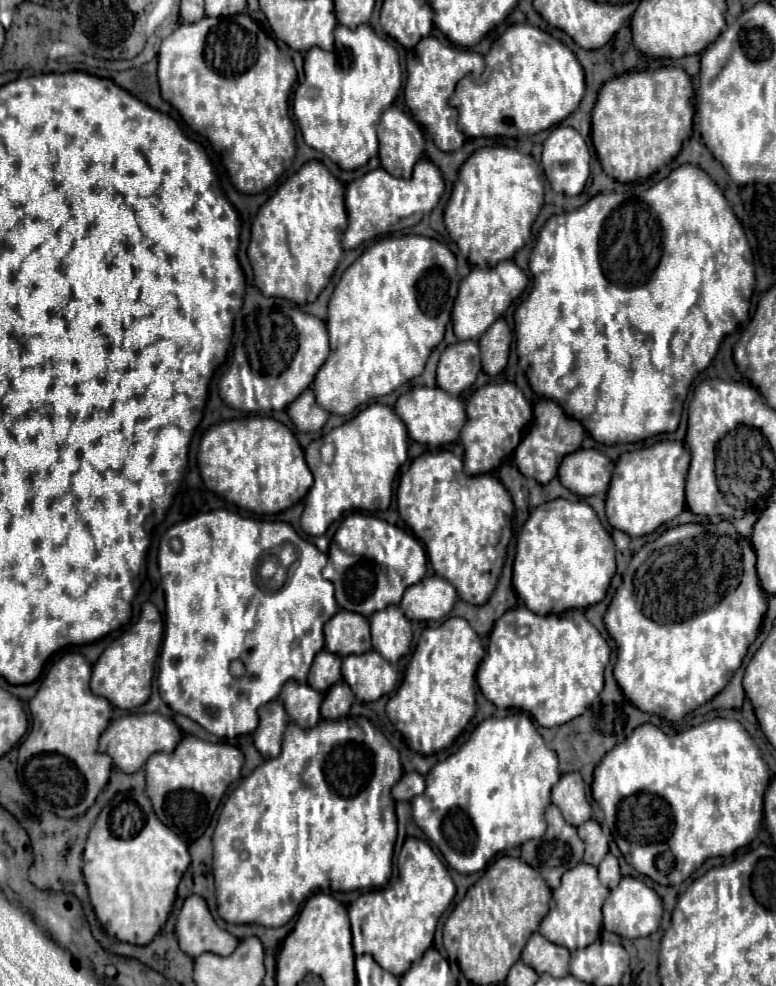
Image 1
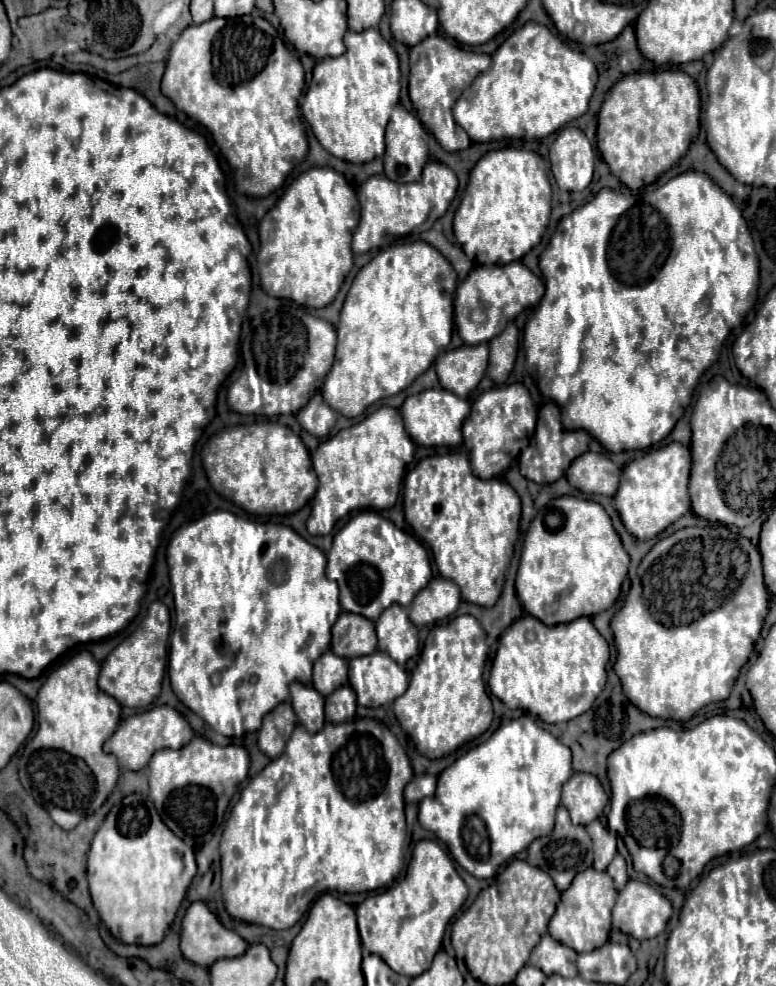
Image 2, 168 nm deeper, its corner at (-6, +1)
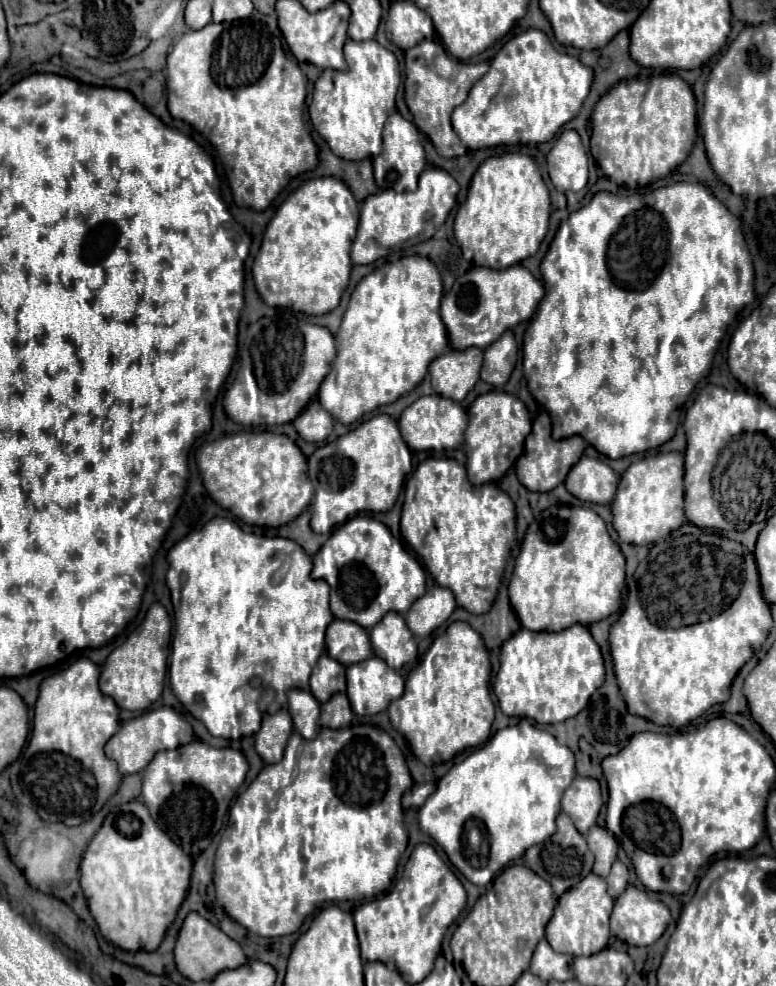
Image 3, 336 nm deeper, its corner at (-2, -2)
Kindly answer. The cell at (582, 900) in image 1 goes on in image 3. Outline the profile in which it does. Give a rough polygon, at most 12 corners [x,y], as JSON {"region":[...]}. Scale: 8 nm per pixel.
{"region":[[589,874],[559,898],[545,938],[557,952],[597,954],[613,898]]}

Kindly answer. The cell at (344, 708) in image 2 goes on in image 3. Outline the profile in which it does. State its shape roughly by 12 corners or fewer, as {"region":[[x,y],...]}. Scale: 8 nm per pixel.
{"region":[[347,694],[321,704],[322,728],[349,726],[353,712]]}

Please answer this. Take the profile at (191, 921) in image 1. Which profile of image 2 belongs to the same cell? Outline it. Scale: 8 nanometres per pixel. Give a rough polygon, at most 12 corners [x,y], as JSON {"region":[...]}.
{"region":[[203,901],[183,917],[181,953],[209,967],[239,957],[247,941]]}

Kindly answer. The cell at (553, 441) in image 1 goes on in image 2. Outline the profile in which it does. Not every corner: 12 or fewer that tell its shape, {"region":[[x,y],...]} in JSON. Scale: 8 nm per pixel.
{"region":[[555,403],[539,409],[537,431],[519,457],[521,475],[557,481],[589,447],[567,431]]}

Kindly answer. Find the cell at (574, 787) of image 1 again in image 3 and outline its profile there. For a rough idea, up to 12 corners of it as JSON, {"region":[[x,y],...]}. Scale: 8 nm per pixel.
{"region":[[577,776],[561,798],[581,834],[597,822],[599,782]]}

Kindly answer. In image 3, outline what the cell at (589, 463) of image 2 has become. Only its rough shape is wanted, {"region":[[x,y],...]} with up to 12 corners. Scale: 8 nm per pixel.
{"region":[[583,456],[565,486],[581,502],[611,504],[617,476]]}

